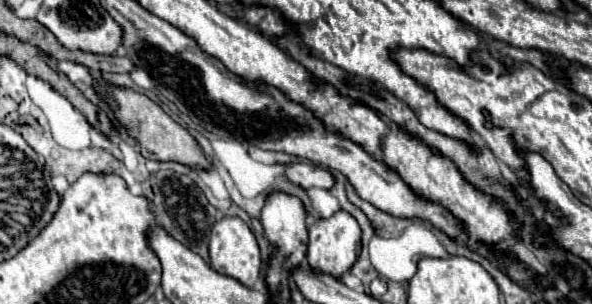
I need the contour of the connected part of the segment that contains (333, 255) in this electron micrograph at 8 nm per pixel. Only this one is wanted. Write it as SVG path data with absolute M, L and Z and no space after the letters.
M337 211L327 219L319 219L309 227L309 249L307 249L307 263L321 273L329 273L333 277L343 275L355 263L361 251L361 229L353 215L347 211Z

